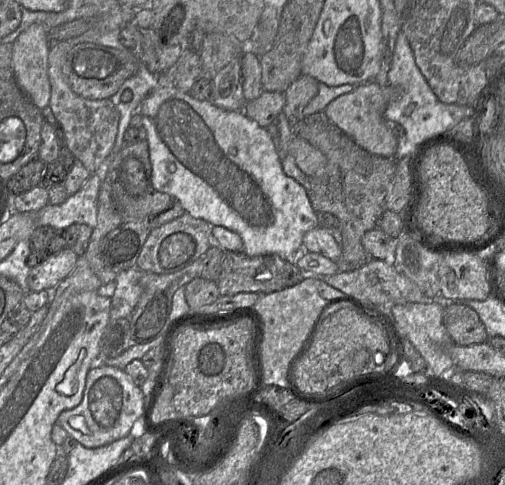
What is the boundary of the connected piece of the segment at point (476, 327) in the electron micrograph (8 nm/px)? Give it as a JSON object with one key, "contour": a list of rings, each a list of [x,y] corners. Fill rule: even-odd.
{"contour":[[[446,305],[443,309],[443,321],[452,342],[457,345],[481,344],[489,338],[477,312],[467,305]]]}

